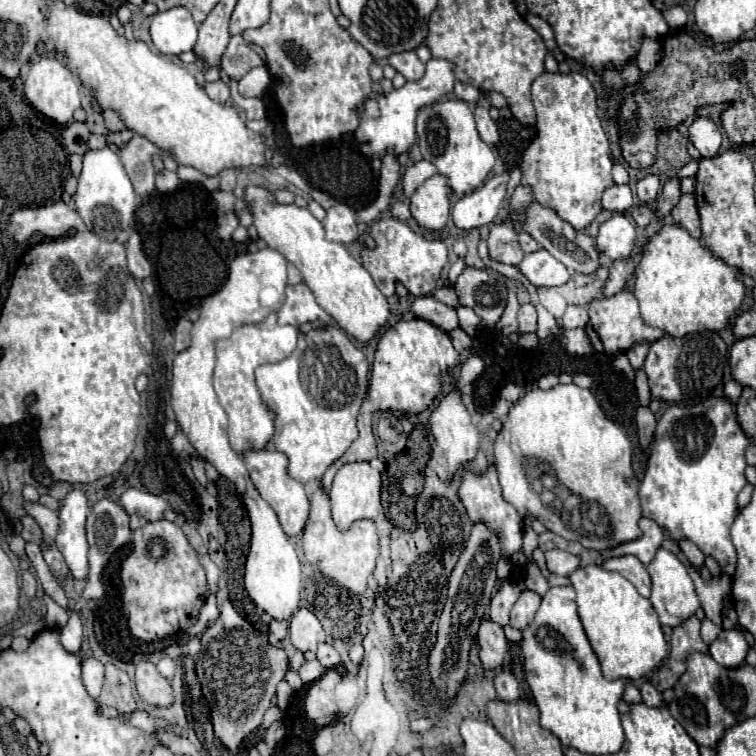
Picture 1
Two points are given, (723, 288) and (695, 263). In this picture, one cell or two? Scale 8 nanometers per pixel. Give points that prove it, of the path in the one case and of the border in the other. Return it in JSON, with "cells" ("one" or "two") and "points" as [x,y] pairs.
{"cells":"one","points":[[712,282]]}

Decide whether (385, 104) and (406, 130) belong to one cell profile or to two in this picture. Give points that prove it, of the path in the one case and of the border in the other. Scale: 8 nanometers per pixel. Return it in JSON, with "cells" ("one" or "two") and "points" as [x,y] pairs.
{"cells":"one","points":[[393,118]]}

